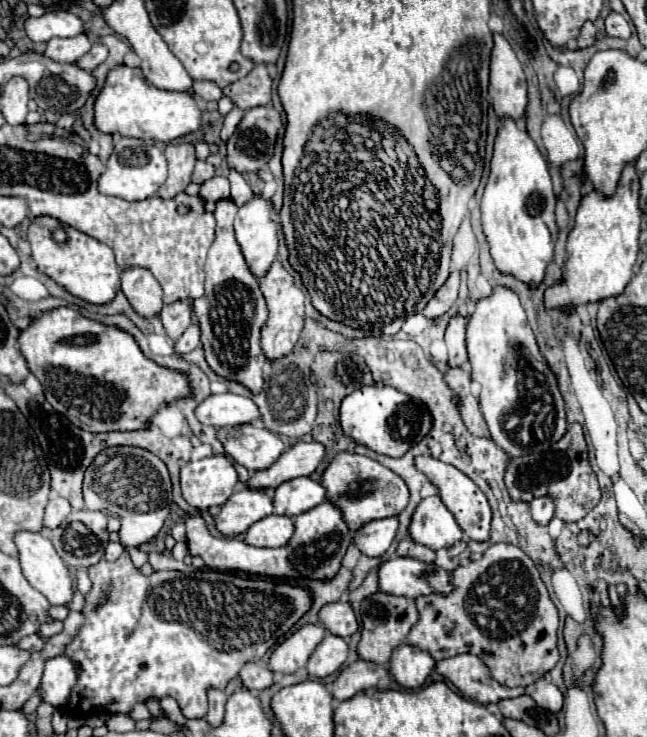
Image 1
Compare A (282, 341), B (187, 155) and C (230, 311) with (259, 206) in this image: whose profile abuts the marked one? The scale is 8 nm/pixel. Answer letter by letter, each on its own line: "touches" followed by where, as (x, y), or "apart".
A: touches (268, 268)
B: apart
C: touches (241, 247)

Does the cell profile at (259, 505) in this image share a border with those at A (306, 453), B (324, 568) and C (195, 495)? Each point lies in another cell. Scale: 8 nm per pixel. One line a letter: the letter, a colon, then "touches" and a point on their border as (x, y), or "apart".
A: touches (255, 488)
B: touches (232, 536)
C: touches (229, 497)

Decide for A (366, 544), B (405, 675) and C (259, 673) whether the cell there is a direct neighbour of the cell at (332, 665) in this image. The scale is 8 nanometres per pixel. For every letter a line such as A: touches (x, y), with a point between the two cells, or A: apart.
A: apart
B: apart
C: apart

